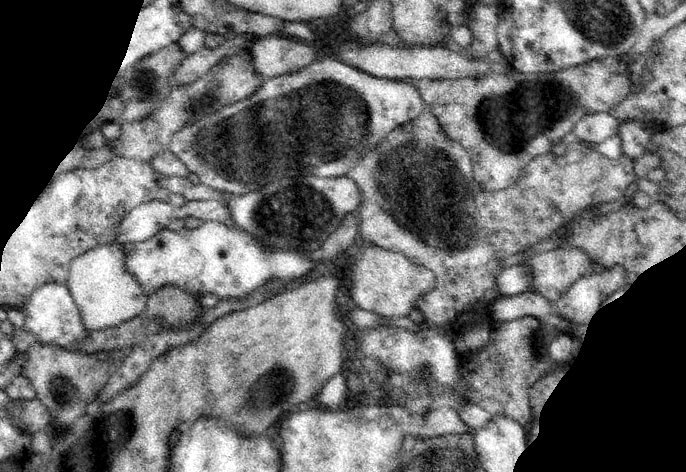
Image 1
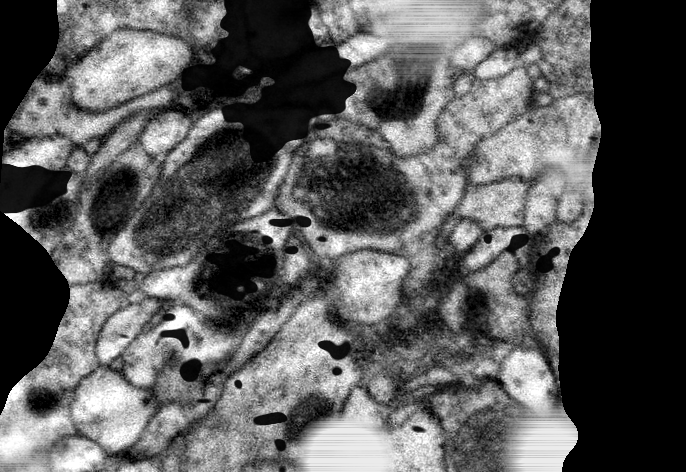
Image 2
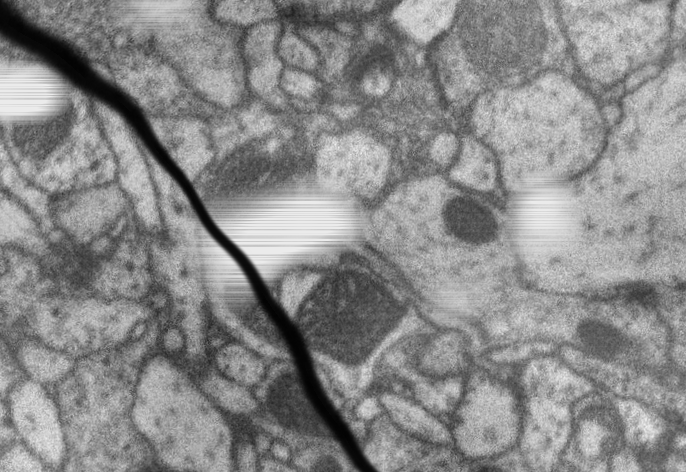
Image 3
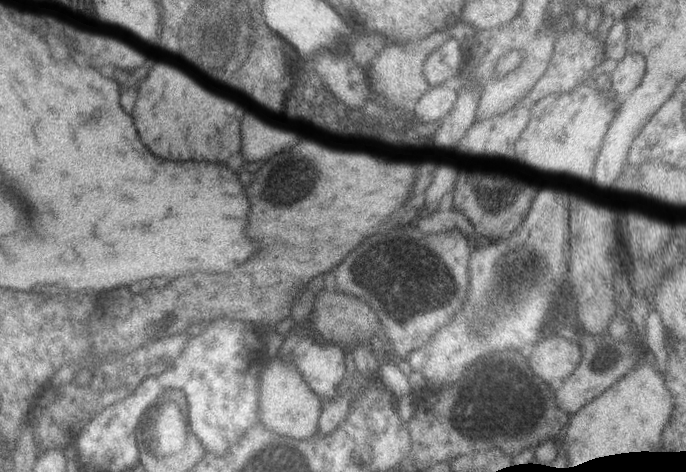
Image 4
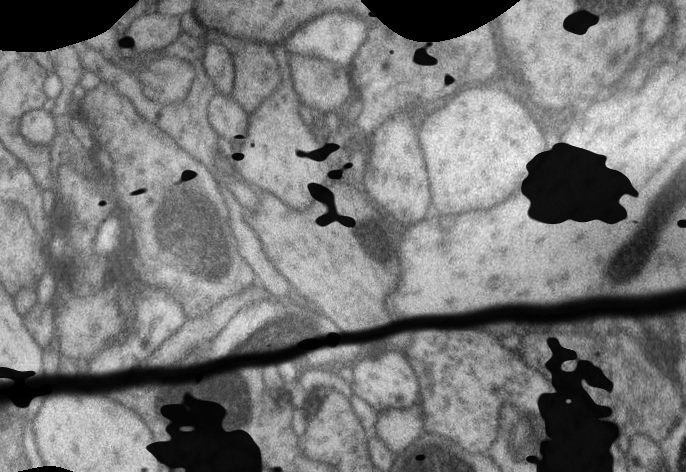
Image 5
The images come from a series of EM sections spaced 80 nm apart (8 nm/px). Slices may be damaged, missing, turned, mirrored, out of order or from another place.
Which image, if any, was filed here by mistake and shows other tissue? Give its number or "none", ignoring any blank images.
none

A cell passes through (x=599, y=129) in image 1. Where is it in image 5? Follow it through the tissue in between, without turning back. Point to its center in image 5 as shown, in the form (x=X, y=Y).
(x=38, y=127)

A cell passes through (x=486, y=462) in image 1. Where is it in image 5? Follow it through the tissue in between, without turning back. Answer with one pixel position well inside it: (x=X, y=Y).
(x=337, y=37)

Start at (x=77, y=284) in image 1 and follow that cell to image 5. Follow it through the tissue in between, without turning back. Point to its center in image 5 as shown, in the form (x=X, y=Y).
(x=396, y=428)

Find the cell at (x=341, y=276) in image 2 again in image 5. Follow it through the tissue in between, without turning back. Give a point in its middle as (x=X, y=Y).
(x=279, y=156)

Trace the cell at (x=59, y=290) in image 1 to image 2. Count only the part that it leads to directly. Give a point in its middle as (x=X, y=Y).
(x=77, y=460)

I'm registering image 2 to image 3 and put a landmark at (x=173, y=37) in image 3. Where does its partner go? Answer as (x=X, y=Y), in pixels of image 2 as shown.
(x=522, y=125)

